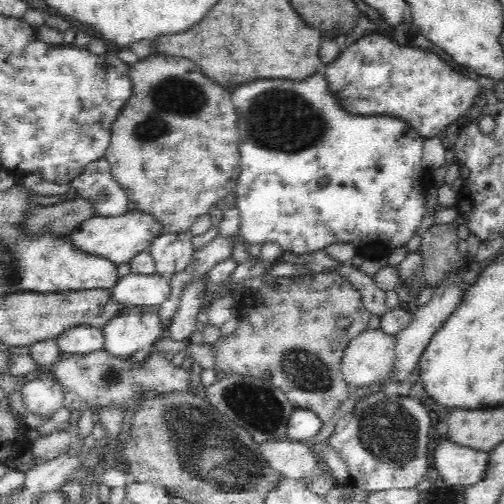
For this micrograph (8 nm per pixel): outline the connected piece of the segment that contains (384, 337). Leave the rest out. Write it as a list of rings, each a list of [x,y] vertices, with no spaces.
[[[380,327],[366,329],[358,333],[347,343],[341,360],[342,377],[344,382],[357,387],[368,386],[373,382],[386,379],[395,368],[396,339],[395,335],[385,333]]]

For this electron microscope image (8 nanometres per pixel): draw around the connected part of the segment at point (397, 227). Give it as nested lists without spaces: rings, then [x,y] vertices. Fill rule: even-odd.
[[[316,74],[306,82],[248,82],[232,92],[232,100],[238,113],[237,132],[241,138],[241,172],[232,195],[239,215],[237,233],[218,233],[210,243],[195,252],[190,266],[186,266],[184,272],[169,276],[172,292],[168,300],[156,308],[163,332],[161,337],[166,336],[172,322],[182,287],[192,277],[208,274],[213,266],[230,257],[238,240],[248,244],[276,242],[284,252],[299,255],[316,250],[324,251],[324,248],[336,242],[354,242],[356,246],[360,246],[360,238],[366,238],[366,242],[374,242],[378,238],[388,246],[399,248],[414,236],[426,214],[430,172],[422,164],[425,138],[402,117],[358,116],[346,112],[328,86],[324,74]]]

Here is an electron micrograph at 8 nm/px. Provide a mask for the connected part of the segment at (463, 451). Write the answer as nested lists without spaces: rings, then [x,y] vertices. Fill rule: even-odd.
[[[443,438],[434,452],[435,467],[446,484],[469,487],[486,478],[489,454],[485,451],[456,447]]]

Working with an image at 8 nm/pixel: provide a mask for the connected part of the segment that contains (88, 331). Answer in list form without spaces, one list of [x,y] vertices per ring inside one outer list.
[[[91,326],[72,327],[60,334],[56,342],[63,354],[90,354],[90,352],[103,350],[103,330]]]

